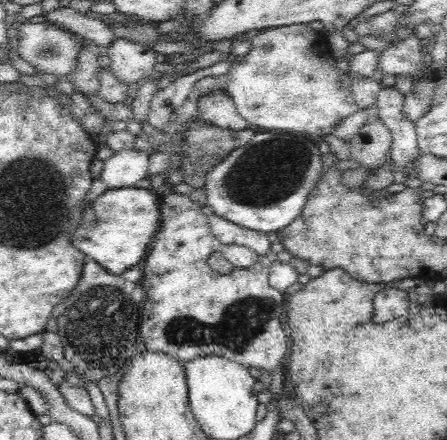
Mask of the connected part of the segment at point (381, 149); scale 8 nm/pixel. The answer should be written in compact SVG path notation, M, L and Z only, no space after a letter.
M380 117L364 124L355 140L351 142L351 158L359 160L369 170L379 170L379 166L385 162L385 156L390 154L392 147L392 134L389 127L383 123Z

